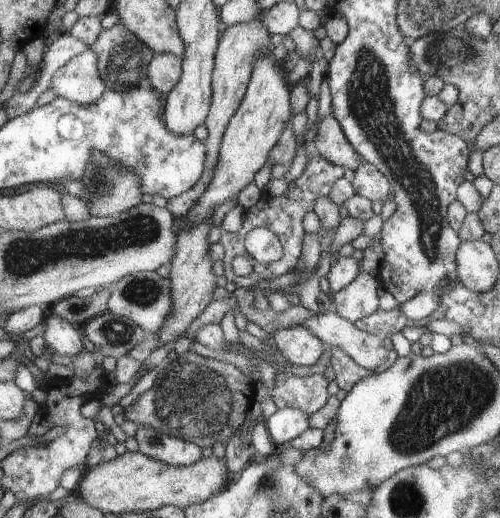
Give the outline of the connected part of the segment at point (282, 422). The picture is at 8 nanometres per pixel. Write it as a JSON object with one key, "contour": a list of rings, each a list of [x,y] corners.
{"contour":[[[285,407],[278,409],[263,420],[263,423],[269,432],[269,438],[276,446],[293,440],[309,428],[308,417],[309,415],[301,409]]]}

